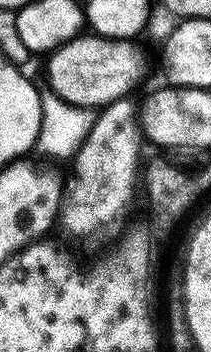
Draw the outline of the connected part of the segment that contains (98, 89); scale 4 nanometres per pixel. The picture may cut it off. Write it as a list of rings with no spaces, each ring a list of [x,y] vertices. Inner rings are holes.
[[[93,33],[83,34],[71,43],[65,43],[49,56],[49,90],[56,92],[64,101],[87,109],[101,109],[108,103],[127,98],[131,94],[129,91],[146,75],[146,55],[136,44],[129,39],[105,39]]]

